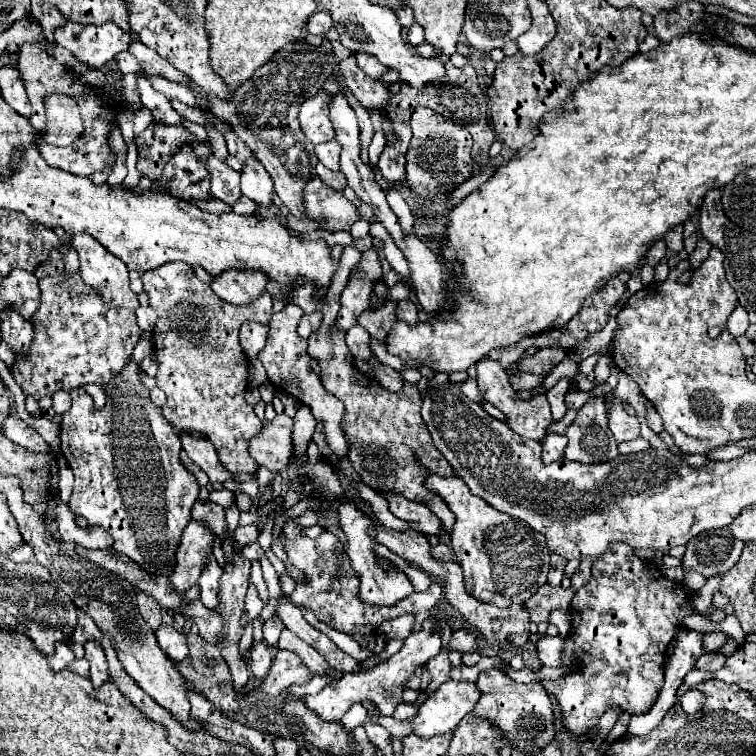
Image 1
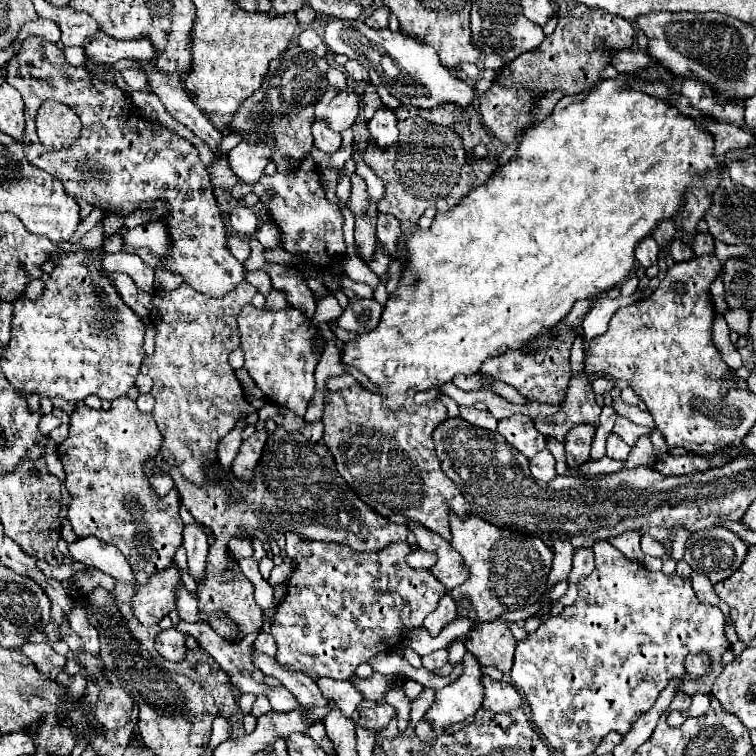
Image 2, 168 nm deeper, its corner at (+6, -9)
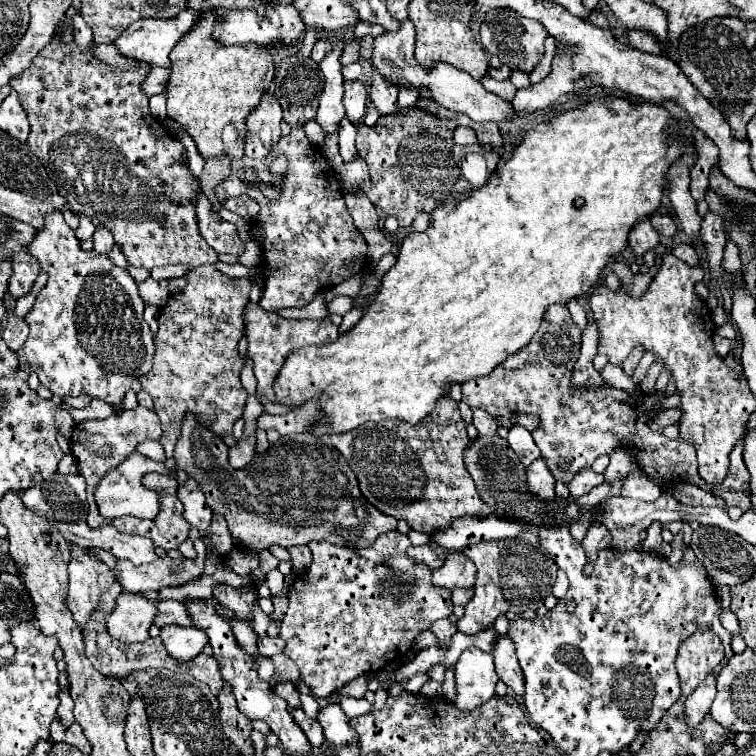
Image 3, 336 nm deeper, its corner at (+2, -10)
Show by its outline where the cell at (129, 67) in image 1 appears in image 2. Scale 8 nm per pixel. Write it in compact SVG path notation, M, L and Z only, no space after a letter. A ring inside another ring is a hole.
M123 70L123 78L125 82L129 84L131 90L149 90L149 84L147 84L147 76L145 72L141 70Z

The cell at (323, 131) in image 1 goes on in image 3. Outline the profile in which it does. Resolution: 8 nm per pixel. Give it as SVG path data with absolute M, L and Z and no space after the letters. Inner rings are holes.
M345 81L345 97L343 97L343 105L347 109L347 119L351 123L357 123L363 119L365 113L365 103L370 101L370 97L361 81Z

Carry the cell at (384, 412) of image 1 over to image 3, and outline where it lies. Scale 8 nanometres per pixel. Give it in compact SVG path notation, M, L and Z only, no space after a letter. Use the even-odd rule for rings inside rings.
M437 399L433 411L421 419L417 425L403 423L399 419L387 419L381 423L365 423L353 431L347 433L327 433L323 439L337 447L341 455L347 459L351 471L359 479L359 489L363 497L377 507L381 513L391 515L395 519L405 519L409 521L411 529L435 535L447 527L453 525L453 521L463 519L463 517L477 517L485 519L491 515L491 507L483 503L477 493L475 493L475 483L471 475L465 469L463 463L463 447L469 443L467 431L465 431L465 421L461 419L461 413L457 409L457 403L453 399Z

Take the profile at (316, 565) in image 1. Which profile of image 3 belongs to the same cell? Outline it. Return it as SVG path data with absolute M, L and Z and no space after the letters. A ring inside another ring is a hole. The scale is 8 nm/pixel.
M399 531L381 535L381 539L367 549L337 547L325 541L307 545L313 553L313 563L295 579L289 591L289 609L281 619L279 637L285 641L285 655L299 665L301 679L315 697L327 697L351 679L363 673L375 673L393 659L403 657L423 629L429 629L437 619L453 613L449 591L431 583L431 569L425 567L425 563L415 563L407 557L409 545L409 537Z

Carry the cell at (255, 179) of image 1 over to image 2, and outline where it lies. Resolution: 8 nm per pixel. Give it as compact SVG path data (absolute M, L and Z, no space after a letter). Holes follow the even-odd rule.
M243 140L227 154L227 160L231 164L231 170L239 176L241 182L253 184L261 178L265 166L271 160L271 154L273 154L273 142L249 144Z

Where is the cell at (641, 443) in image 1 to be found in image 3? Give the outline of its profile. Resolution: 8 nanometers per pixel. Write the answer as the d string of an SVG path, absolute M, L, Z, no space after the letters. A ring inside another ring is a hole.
M585 467L581 473L573 475L573 479L569 481L569 493L571 493L571 497L579 499L581 495L589 493L593 487L601 485L603 481L605 481L603 473L595 473L591 467Z

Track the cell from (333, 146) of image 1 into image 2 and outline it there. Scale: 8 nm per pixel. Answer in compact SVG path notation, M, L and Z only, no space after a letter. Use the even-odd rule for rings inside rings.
M315 120L313 122L313 144L325 154L333 154L341 146L341 134L335 130L329 130L329 126L325 126L325 120Z

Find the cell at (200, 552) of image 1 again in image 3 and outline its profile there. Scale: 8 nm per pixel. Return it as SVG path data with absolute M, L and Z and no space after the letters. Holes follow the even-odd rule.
M121 593L107 619L107 629L115 639L143 643L149 639L149 627L157 617L157 603L141 593Z

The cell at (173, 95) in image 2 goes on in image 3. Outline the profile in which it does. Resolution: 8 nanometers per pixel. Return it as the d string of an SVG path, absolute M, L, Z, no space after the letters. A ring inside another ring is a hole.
M91 43L91 45L93 45L95 57L99 61L109 63L111 67L117 67L117 69L133 69L133 65L137 65L137 61L125 59L113 45L103 45L103 43Z

